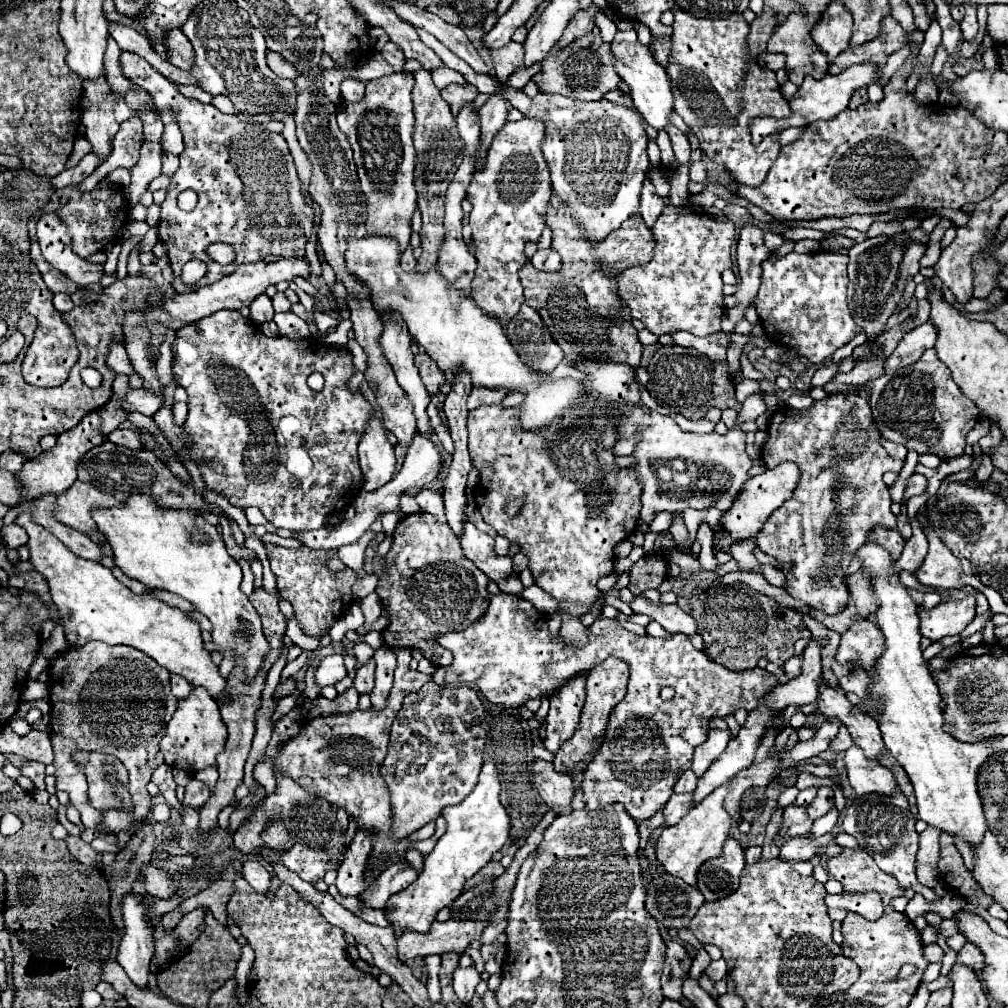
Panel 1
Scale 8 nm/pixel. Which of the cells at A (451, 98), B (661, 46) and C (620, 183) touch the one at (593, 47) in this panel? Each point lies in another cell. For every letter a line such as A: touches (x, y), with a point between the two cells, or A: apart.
A: apart
B: apart
C: touches (570, 96)

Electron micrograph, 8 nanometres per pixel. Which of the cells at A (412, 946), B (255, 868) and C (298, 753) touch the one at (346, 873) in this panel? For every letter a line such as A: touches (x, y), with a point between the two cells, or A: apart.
A: apart
B: apart
C: touches (372, 838)

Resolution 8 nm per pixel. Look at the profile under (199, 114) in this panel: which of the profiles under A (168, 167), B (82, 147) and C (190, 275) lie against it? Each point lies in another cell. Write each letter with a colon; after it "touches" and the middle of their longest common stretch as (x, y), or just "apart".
A: touches (177, 167)
B: apart
C: touches (191, 260)

